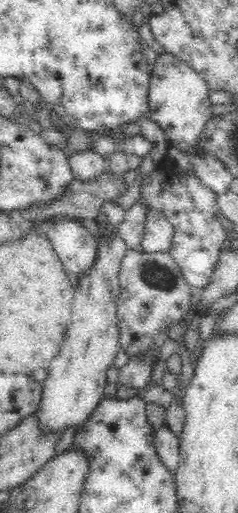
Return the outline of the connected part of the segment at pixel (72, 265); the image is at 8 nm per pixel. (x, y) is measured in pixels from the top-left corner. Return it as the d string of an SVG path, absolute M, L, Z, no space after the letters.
M64 219L37 225L52 242L63 268L80 279L93 266L98 239L80 221Z

